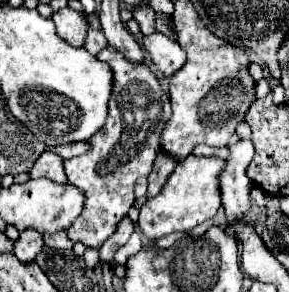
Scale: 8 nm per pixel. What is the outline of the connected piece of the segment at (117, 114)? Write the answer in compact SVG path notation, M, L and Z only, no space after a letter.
M113 46L103 48L97 54L115 72L113 96L109 100L107 126L93 136L91 152L65 160L65 174L69 184L77 186L85 194L83 212L69 226L67 234L73 242L101 248L101 244L115 232L117 222L129 212L135 202L135 182L139 176L147 176L153 168L157 148L161 146L161 132L171 116L171 104L167 92L159 86L155 74L143 62L127 60Z

